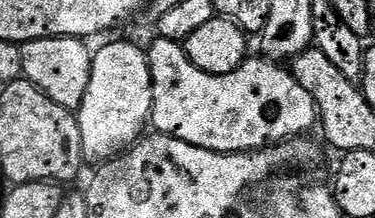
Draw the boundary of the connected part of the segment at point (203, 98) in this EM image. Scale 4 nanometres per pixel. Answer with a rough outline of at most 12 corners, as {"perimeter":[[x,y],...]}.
{"perimeter":[[147,46],[151,126],[238,154],[308,135],[315,100],[249,56],[208,74]]}

